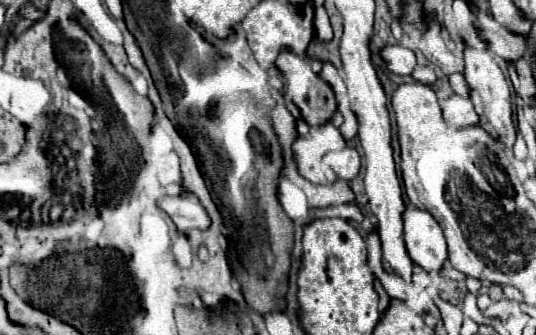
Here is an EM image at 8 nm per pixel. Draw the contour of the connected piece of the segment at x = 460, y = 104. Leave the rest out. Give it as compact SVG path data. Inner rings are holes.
M452 94L450 98L442 100L442 112L450 126L470 126L480 120L472 100L460 94Z

